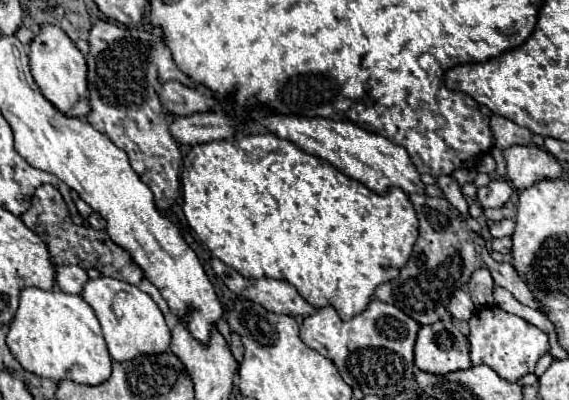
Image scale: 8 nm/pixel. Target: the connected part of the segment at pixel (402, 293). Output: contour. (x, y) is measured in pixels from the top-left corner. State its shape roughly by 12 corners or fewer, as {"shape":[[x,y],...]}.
{"shape":[[409,195],[419,237],[391,287],[393,305],[435,315],[487,267],[539,309],[443,197]]}

